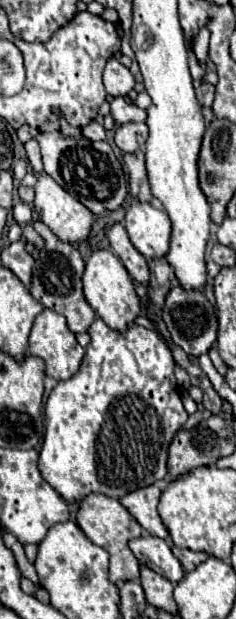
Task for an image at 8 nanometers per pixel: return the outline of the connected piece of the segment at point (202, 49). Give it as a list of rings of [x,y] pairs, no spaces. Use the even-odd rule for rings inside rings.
[[[203,27],[199,31],[194,45],[194,54],[199,64],[205,69],[206,61],[208,59],[210,32],[207,28]]]

